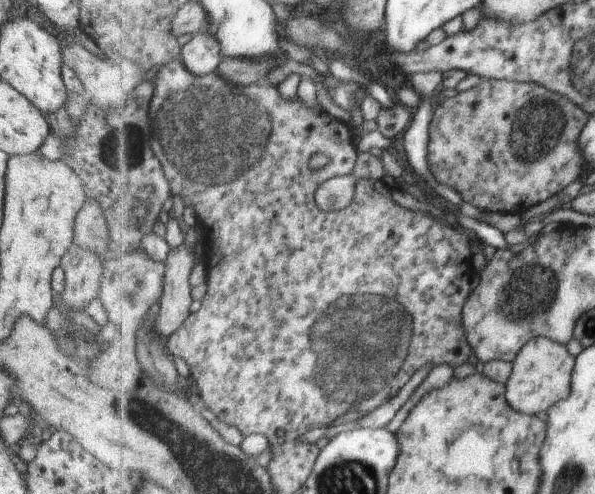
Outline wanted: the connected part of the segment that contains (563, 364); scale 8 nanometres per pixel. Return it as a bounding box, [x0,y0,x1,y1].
[506,337,576,415]

